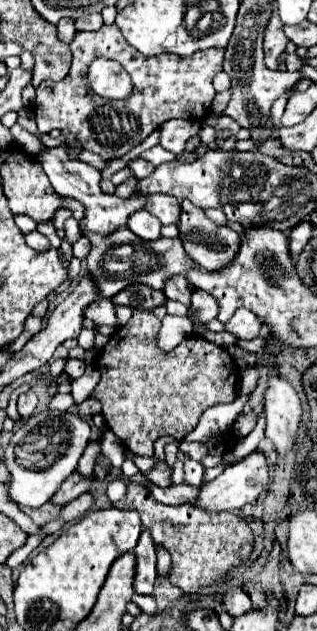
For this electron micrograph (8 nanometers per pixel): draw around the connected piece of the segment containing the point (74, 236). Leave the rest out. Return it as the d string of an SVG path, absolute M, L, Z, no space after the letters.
M73 217L69 218L65 222L64 230L66 238L72 244L74 244L82 236L82 233L79 230L78 221Z

